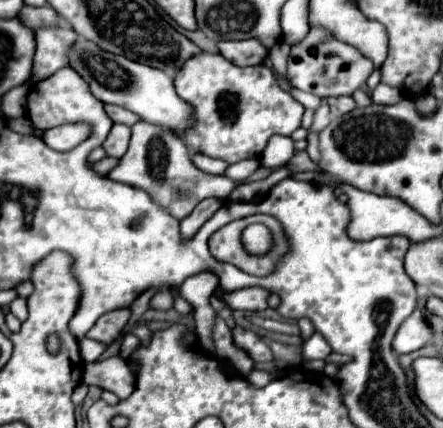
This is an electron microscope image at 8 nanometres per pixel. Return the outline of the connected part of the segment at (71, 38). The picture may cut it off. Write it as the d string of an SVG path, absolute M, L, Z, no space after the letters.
M46 27L36 29L36 55L34 55L34 67L32 75L28 77L26 85L34 85L36 81L42 81L50 77L56 69L66 67L68 53L72 45L76 43L76 33L70 27Z

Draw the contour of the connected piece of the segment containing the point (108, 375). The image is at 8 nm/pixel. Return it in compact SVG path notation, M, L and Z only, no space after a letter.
M120 355L85 365L82 382L112 391L121 400L128 399L136 387L136 377Z

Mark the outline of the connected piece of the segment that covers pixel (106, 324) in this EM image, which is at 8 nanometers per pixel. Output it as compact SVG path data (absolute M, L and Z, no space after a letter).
M130 309L110 311L110 313L102 315L102 317L96 321L96 325L86 333L86 337L110 345L110 343L122 333L124 325L128 323L128 317L130 317Z

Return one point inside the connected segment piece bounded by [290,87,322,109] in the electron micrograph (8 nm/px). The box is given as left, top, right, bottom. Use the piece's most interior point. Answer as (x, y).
(308, 100)

